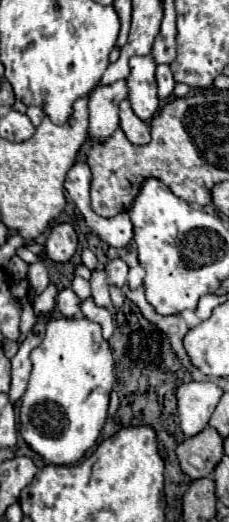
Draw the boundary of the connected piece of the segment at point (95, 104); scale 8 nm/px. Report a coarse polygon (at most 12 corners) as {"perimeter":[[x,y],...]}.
{"perimeter":[[124,79],[98,85],[88,97],[90,137],[106,141],[118,129]]}

